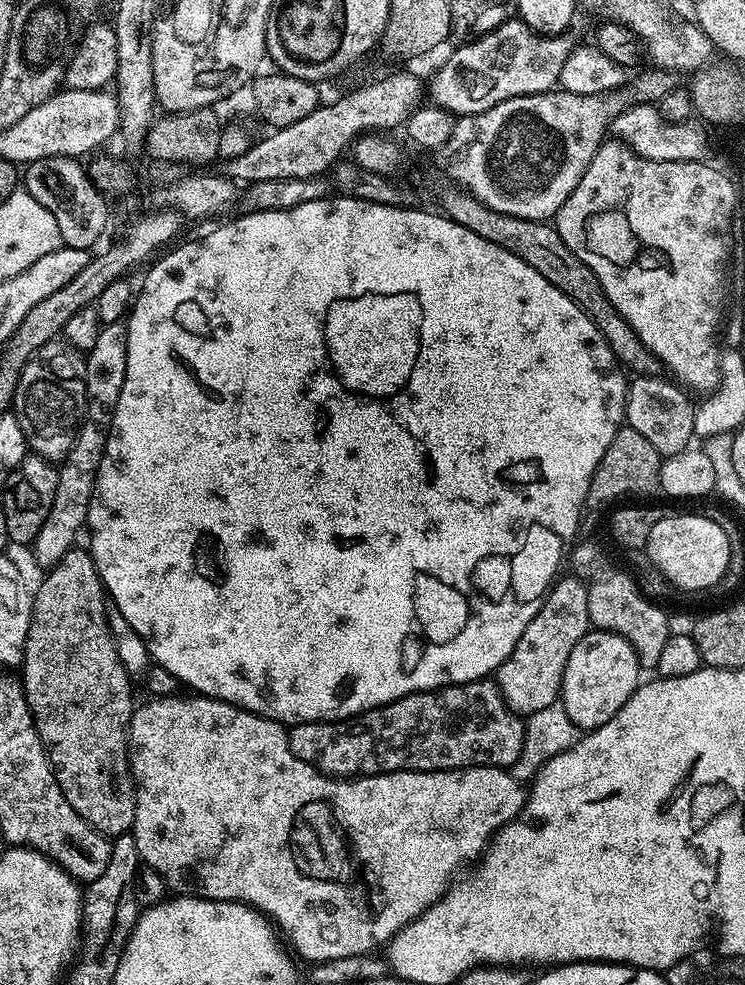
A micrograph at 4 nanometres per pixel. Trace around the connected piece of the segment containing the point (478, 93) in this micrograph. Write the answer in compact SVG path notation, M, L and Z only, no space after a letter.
M519 18L508 19L449 56L435 74L431 86L429 83L433 103L456 116L472 115L512 97L553 91L559 85L564 62L576 47L573 41L564 39L568 38L534 32Z

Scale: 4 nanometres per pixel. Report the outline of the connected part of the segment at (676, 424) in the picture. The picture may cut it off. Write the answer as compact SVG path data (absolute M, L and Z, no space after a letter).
M636 376L634 382L628 384L624 415L627 427L638 430L638 434L642 434L642 438L646 438L646 442L650 442L650 446L654 446L661 457L667 458L684 451L693 443L697 405L679 383L660 379L656 376Z

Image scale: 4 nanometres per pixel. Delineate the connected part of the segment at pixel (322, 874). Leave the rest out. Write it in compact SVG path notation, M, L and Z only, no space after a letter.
M177 694L174 696L158 696L148 698L144 705L137 707L132 713L132 720L128 724L128 767L132 769L132 783L136 790L136 817L132 823L131 835L136 839L138 846L138 854L141 861L150 865L154 870L158 870L158 874L162 874L162 878L168 881L171 891L176 894L185 896L201 896L207 900L237 900L240 904L251 904L253 908L257 908L260 912L270 917L279 927L288 934L296 946L295 951L299 956L305 956L308 960L348 960L351 956L364 956L367 952L372 952L376 947L387 945L394 934L398 934L398 930L402 929L409 921L418 917L436 900L444 895L449 887L450 881L453 879L452 871L459 864L464 864L467 860L473 861L483 853L487 843L496 835L496 831L503 824L508 824L513 818L520 813L524 808L526 799L526 788L521 781L512 777L511 771L502 768L487 768L486 766L478 766L477 768L451 768L445 772L383 772L377 776L358 776L355 778L337 778L335 776L326 776L319 772L312 764L302 762L302 758L298 758L290 750L288 745L288 733L285 725L278 723L276 720L271 720L265 716L259 716L253 712L248 712L244 708L235 708L233 704L227 704L221 700L211 700L209 696L201 696L199 694Z

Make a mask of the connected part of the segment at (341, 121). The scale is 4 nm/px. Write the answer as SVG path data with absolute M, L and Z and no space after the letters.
M394 72L388 74L366 86L360 86L352 92L340 97L334 104L322 104L306 118L294 122L288 127L275 129L262 140L257 139L245 154L238 158L225 160L221 163L221 173L233 181L249 184L254 181L266 181L267 179L302 178L303 180L313 179L329 171L333 164L343 155L344 151L351 145L351 142L366 131L384 132L386 128L400 127L407 123L410 114L420 106L423 101L424 82L418 75L412 72Z

